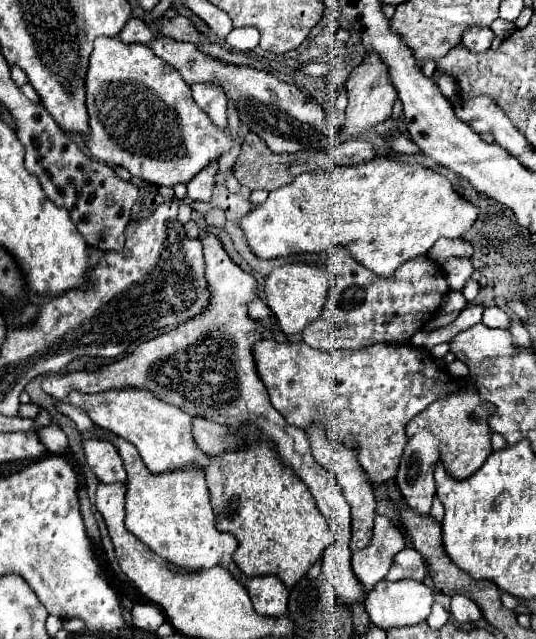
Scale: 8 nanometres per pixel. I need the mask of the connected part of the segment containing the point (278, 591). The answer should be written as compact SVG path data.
M274 575L250 577L246 583L246 589L250 593L256 613L284 615L286 601L288 601L288 589L278 577Z

